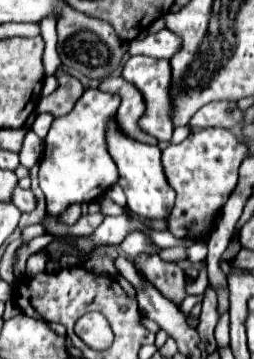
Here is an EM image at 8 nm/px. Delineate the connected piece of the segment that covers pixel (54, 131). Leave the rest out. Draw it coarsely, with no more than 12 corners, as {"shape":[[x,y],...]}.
{"shape":[[86,89],[44,139],[46,218],[118,183],[118,95]]}

